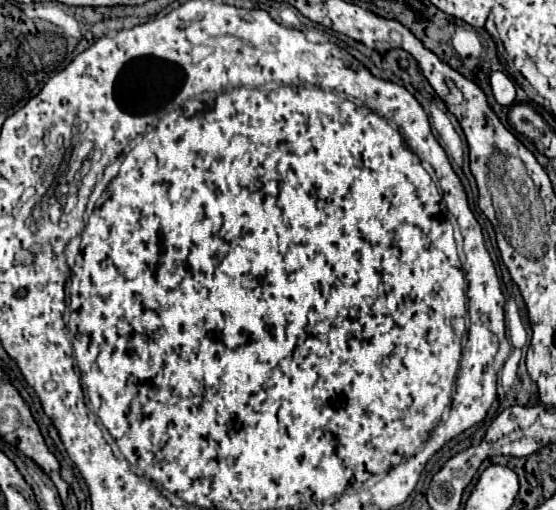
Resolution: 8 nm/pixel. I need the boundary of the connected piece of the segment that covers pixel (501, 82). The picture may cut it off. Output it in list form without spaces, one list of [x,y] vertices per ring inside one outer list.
[[[492,72],[490,84],[492,84],[492,92],[494,92],[494,98],[498,104],[510,106],[514,102],[516,88],[514,88],[514,82],[504,72]]]

